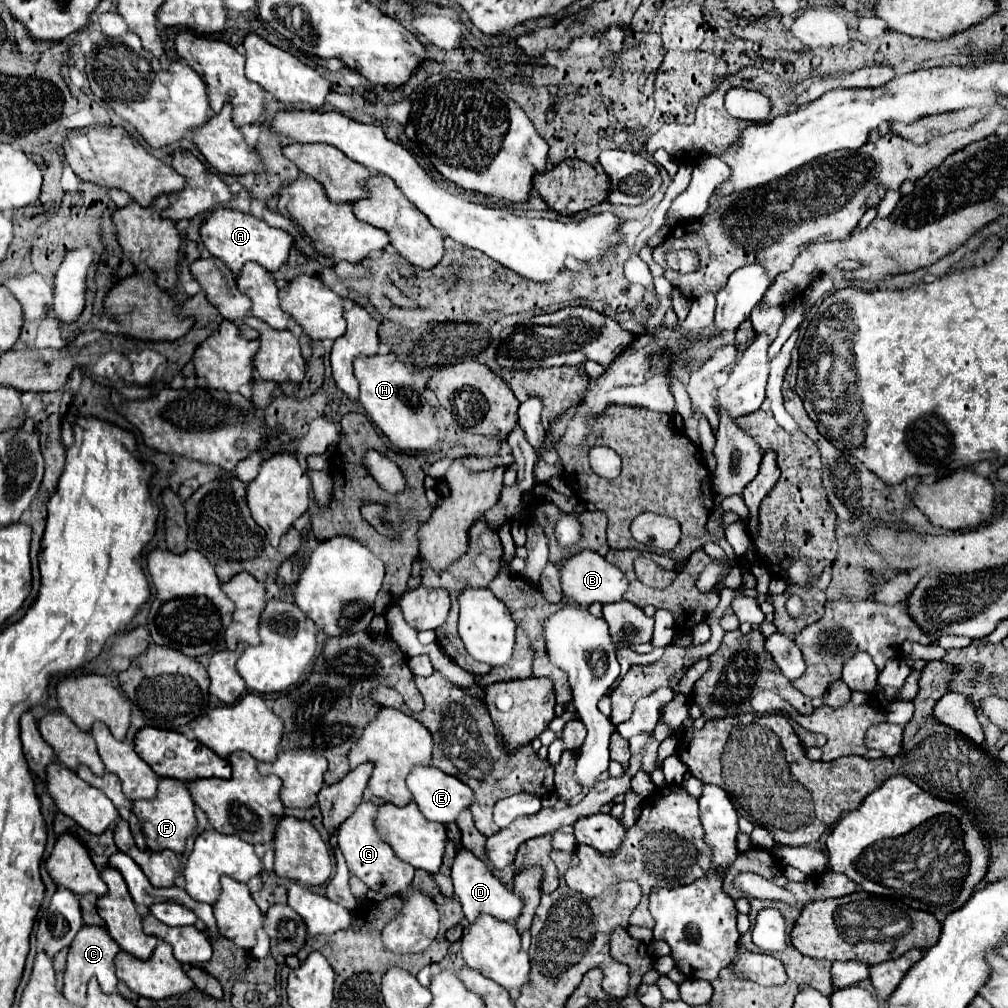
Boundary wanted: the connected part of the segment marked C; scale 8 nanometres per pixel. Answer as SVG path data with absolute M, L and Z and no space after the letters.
M84 926L82 932L78 932L78 936L74 938L74 944L70 946L68 952L68 964L66 964L66 972L64 972L64 998L76 1006L84 1006L86 1000L86 986L88 980L94 976L102 988L104 994L112 994L116 992L116 966L114 966L114 958L120 952L118 944L114 944L114 940L110 938L110 934L100 928L100 926Z

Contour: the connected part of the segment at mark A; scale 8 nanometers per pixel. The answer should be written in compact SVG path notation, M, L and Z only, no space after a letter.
M228 208L214 210L206 218L204 226L200 228L200 236L202 236L202 242L208 248L208 252L212 256L220 258L234 274L240 274L242 266L250 260L258 262L268 272L276 272L288 260L288 254L294 244L294 238L288 232L272 228L264 220L258 220L250 214L242 214L242 212L228 210Z

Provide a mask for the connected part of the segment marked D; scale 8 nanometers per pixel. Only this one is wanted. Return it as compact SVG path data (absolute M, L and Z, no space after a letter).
M462 848L458 854L456 854L456 860L452 864L452 882L454 882L454 892L456 896L460 898L460 904L462 904L462 910L464 910L464 916L468 920L468 924L476 922L482 914L490 914L502 922L510 922L510 924L516 924L518 916L522 914L522 900L512 892L508 890L490 870L488 866L476 858L472 852L468 852L466 848Z

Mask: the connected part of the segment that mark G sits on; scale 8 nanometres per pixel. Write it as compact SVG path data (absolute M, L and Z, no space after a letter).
M364 796L362 802L358 804L358 808L354 810L354 814L340 824L338 846L346 858L350 872L354 872L362 882L366 882L366 886L370 890L382 892L386 896L396 896L396 894L410 890L410 882L414 878L414 868L410 864L402 862L394 854L392 846L378 834L376 814L378 814L378 804L372 798Z

